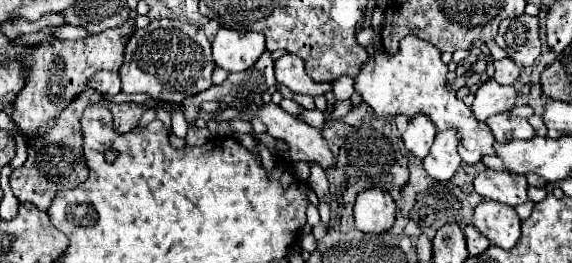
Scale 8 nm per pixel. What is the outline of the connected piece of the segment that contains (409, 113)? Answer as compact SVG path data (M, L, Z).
M405 37L397 55L387 55L383 51L375 57L369 57L367 65L363 65L355 79L355 91L375 111L377 117L405 115L407 119L413 119L417 113L421 113L433 121L437 131L455 129L459 137L459 155L471 165L493 153L495 139L489 133L489 127L473 119L471 109L455 97L455 89L451 89L447 81L447 71L449 69L441 61L441 53L433 49L433 45L421 41L419 37Z

